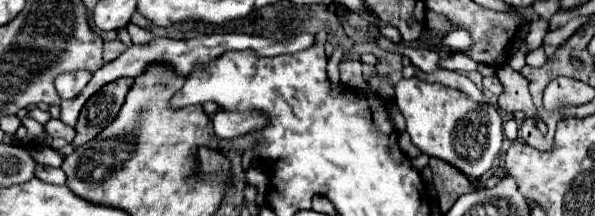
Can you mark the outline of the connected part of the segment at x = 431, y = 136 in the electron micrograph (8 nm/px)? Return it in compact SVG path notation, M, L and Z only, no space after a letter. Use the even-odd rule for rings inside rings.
M417 76L401 78L395 86L395 104L407 120L407 132L413 144L429 156L453 162L471 180L479 180L501 150L503 120L499 112L489 104L473 102L459 90L425 82Z

